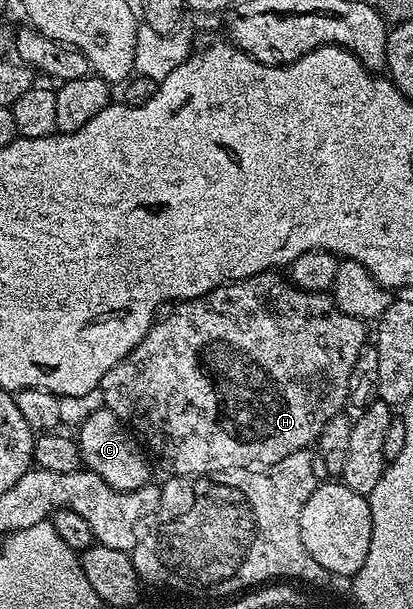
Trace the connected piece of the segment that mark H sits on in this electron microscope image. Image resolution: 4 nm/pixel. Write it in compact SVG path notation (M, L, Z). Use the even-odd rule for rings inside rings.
M275 270L259 272L256 276L223 284L209 294L197 297L196 300L182 301L170 309L172 312L164 320L156 319L149 331L143 335L141 343L124 360L114 364L104 374L103 381L97 389L102 407L122 420L136 437L141 438L148 449L151 447L167 463L168 473L177 476L206 476L209 472L220 472L230 468L268 468L270 464L281 462L281 458L289 458L291 452L310 449L318 441L325 422L329 422L329 418L340 415L346 409L349 374L353 374L353 366L368 343L368 325L340 312L335 307L334 299L327 292L306 292L295 287L290 279L283 277L282 280L279 274Z

